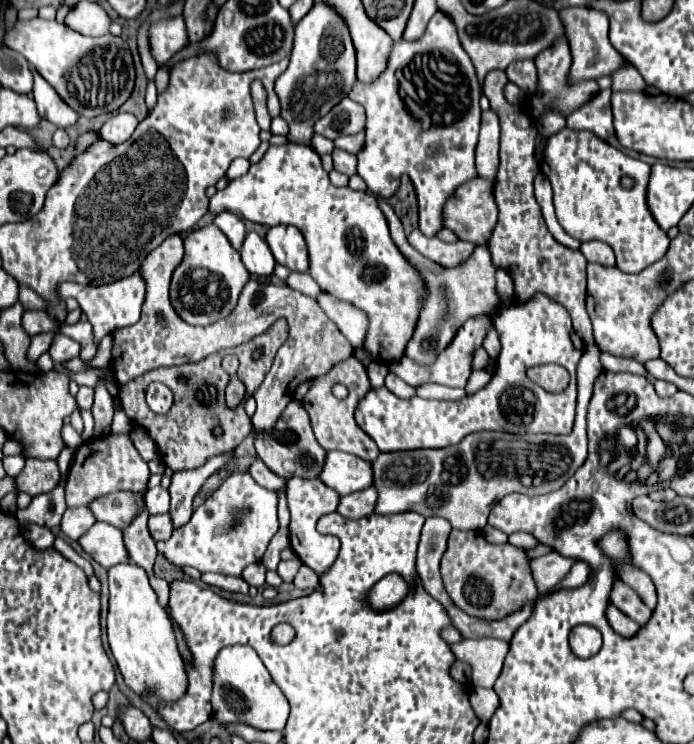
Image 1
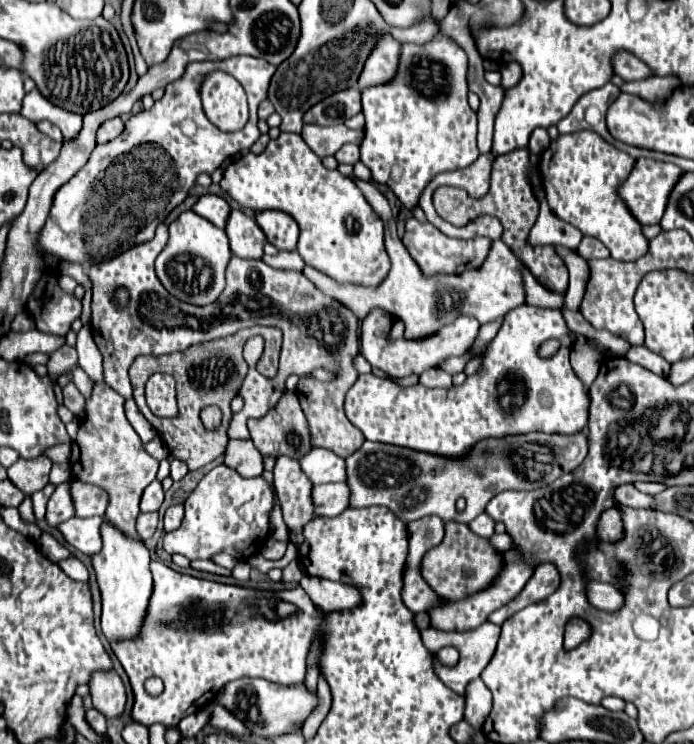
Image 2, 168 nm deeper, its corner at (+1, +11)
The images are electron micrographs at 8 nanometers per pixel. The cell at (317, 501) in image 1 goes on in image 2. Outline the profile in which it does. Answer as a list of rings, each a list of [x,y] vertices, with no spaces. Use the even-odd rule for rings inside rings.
[[[279,455],[273,467],[273,487],[281,505],[283,521],[303,543],[303,525],[313,519],[311,481],[303,475],[299,463],[291,457]]]

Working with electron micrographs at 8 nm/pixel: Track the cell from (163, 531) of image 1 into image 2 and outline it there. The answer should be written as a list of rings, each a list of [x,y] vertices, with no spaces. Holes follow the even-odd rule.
[[[139,513],[135,529],[137,529],[137,535],[143,541],[149,539],[155,533],[155,529],[157,529],[157,513]]]

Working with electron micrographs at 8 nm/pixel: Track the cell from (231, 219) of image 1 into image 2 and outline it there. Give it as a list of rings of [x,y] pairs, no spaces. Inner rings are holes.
[[[203,195],[203,197],[197,199],[197,203],[191,207],[191,211],[195,211],[201,217],[205,217],[207,221],[211,221],[217,227],[225,227],[231,207],[219,195]]]

